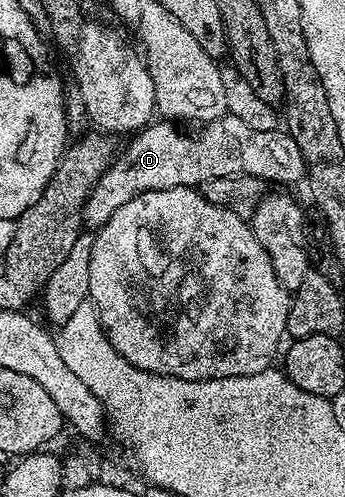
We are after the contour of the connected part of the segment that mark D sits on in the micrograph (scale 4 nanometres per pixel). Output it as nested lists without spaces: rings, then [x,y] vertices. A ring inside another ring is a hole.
[[[224,115],[218,117],[216,121],[206,122],[203,129],[196,137],[190,137],[187,133],[182,133],[182,128],[171,123],[159,123],[163,125],[148,124],[138,130],[130,138],[127,146],[122,146],[121,152],[112,161],[111,166],[97,179],[93,187],[91,197],[83,208],[83,224],[88,230],[98,231],[106,221],[111,218],[113,211],[117,207],[125,207],[129,199],[133,199],[138,193],[153,191],[154,189],[168,189],[169,187],[201,187],[209,179],[217,179],[221,175],[253,175],[260,177],[265,183],[276,181],[276,186],[291,187],[294,181],[304,180],[307,168],[305,159],[301,159],[301,147],[293,143],[293,139],[285,131],[278,128],[273,131],[253,131],[246,123],[241,123],[241,119]]]

